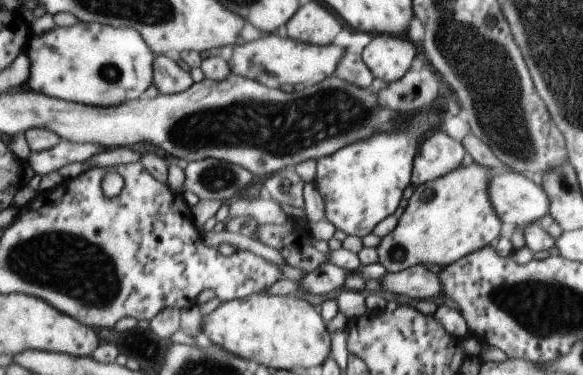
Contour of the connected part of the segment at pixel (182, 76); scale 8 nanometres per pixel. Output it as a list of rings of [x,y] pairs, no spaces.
[[[158,55],[154,71],[154,86],[159,94],[173,95],[184,92],[192,86],[190,71],[181,68],[172,55]]]

